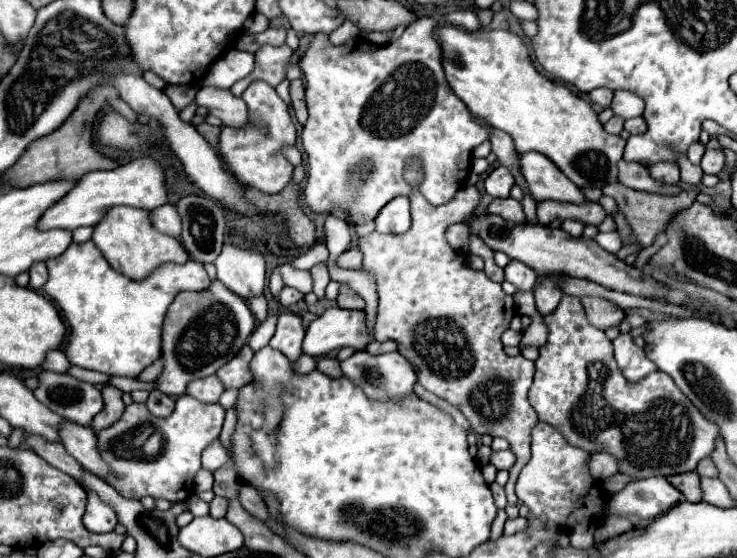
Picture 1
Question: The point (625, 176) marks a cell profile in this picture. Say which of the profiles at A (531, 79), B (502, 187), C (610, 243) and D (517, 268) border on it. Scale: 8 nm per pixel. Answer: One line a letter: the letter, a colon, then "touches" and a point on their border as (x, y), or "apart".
A: touches (617, 169)
B: apart
C: apart
D: apart

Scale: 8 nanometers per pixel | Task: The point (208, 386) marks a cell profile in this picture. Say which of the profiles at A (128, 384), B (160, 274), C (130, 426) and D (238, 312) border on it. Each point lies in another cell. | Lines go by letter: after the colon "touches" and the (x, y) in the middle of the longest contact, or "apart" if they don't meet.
A: apart
B: apart
C: touches (200, 400)
D: touches (198, 378)

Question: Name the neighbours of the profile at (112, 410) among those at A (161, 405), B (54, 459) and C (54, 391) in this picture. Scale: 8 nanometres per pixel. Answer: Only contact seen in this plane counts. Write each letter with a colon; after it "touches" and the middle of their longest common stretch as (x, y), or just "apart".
A: apart
B: apart
C: touches (101, 409)

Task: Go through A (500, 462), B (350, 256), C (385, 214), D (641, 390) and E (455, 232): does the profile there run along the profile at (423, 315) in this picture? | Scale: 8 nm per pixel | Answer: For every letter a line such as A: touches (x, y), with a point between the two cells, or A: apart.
A: touches (514, 458)
B: touches (362, 253)
C: touches (407, 229)
D: touches (528, 394)
E: touches (449, 243)

